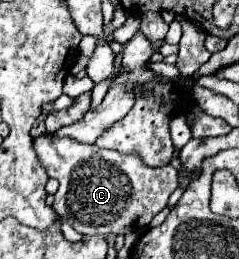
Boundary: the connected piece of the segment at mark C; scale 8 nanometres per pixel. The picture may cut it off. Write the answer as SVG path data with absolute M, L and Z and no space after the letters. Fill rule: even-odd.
M52 134L36 136L32 148L38 162L46 168L46 174L60 182L52 204L54 212L76 232L86 236L108 232L126 234L148 226L178 188L174 166L150 168L144 166L136 154L102 150L96 144L82 144L74 138L56 138Z

